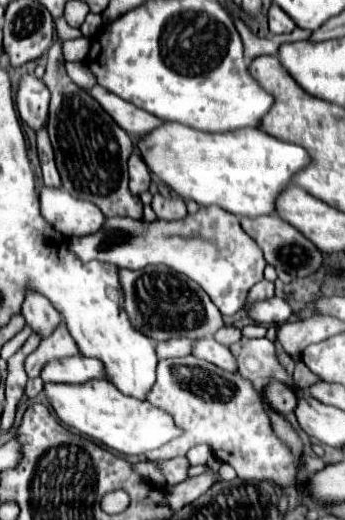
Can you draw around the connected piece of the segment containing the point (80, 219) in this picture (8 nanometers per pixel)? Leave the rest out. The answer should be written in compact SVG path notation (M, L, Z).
M46 185L40 189L40 211L44 219L58 227L58 231L62 231L66 237L94 233L106 219L90 201L76 199L62 187Z

